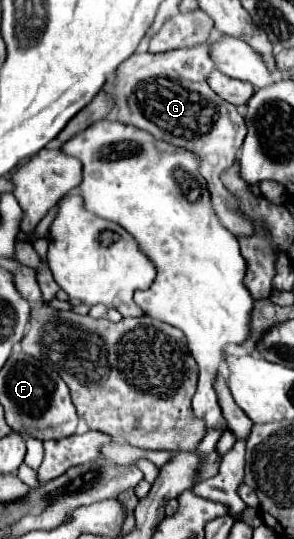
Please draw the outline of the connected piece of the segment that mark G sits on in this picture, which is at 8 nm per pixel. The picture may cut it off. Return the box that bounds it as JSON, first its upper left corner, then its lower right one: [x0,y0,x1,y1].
[102,41,254,237]

